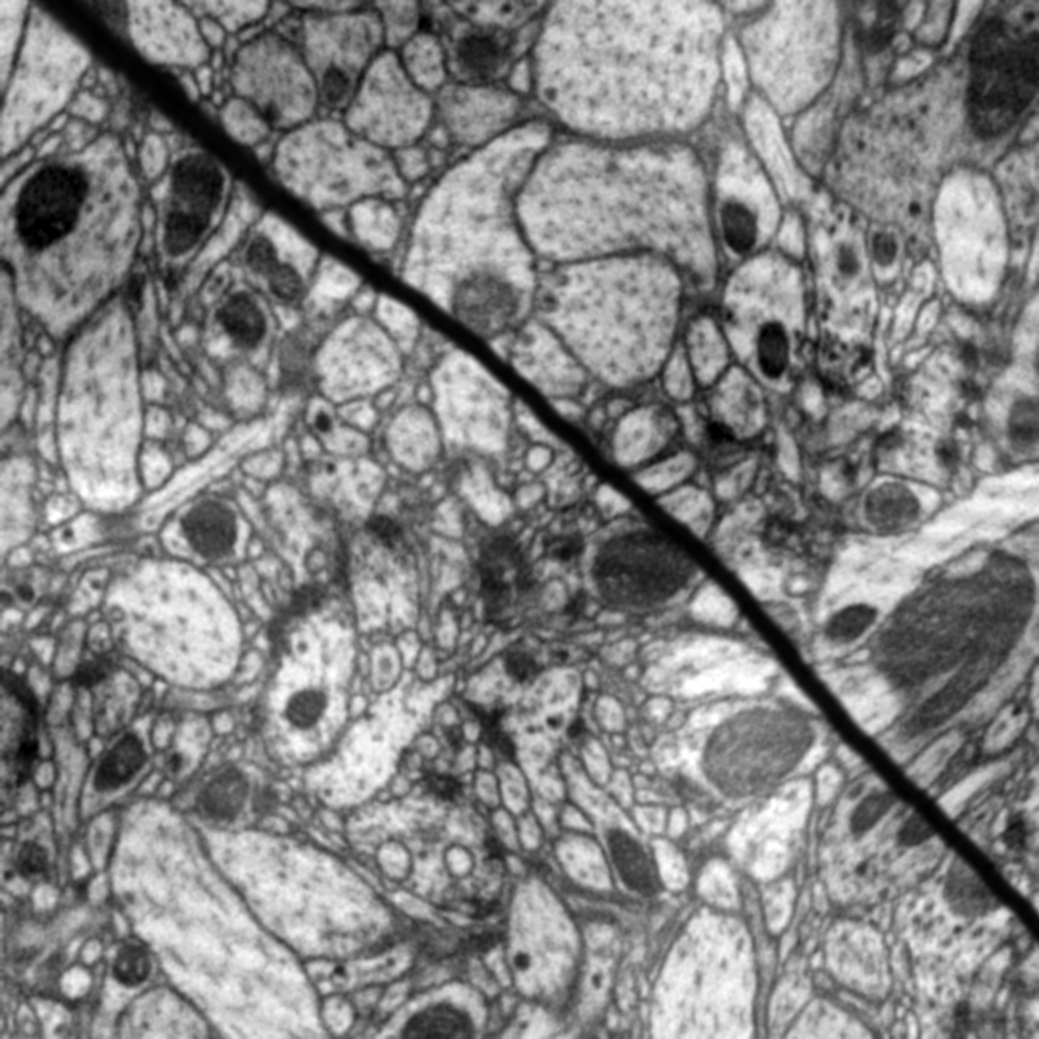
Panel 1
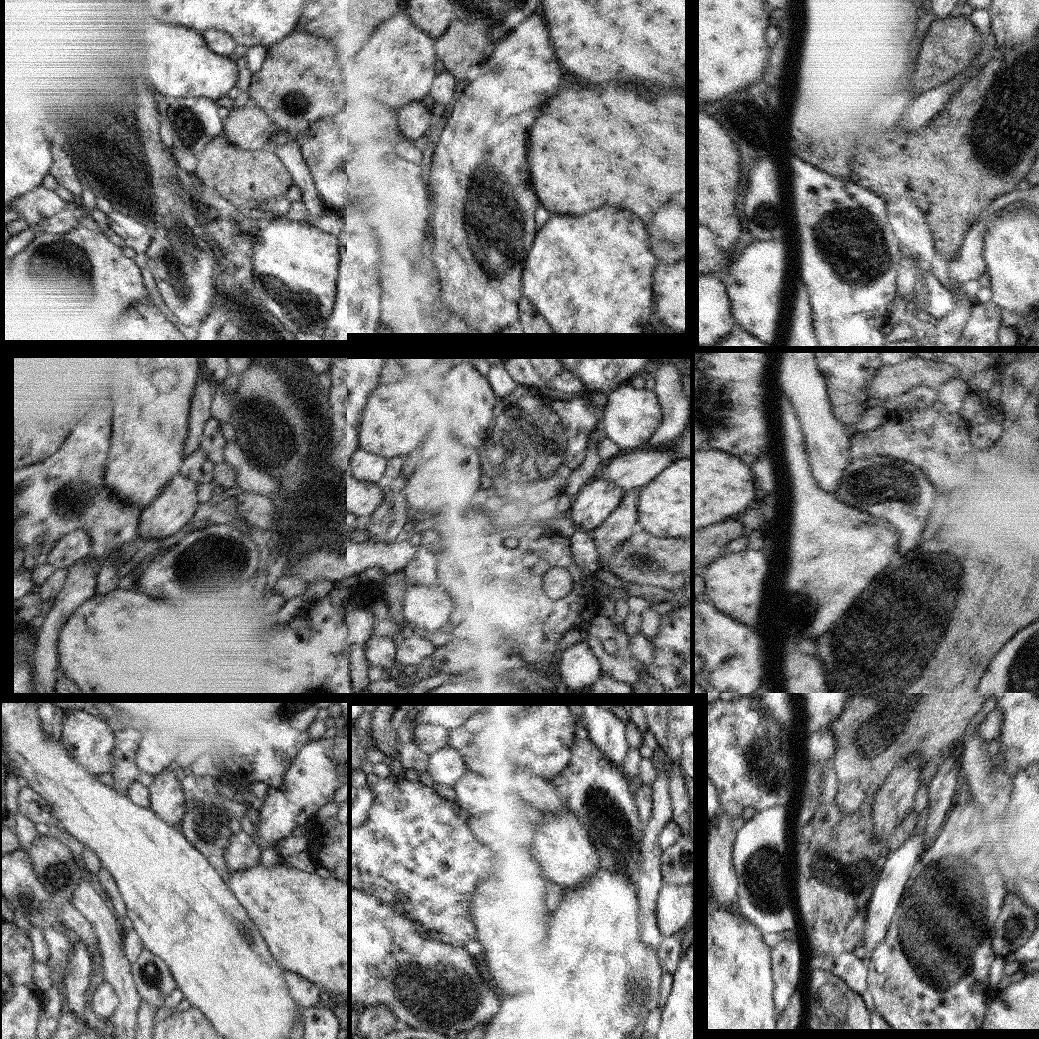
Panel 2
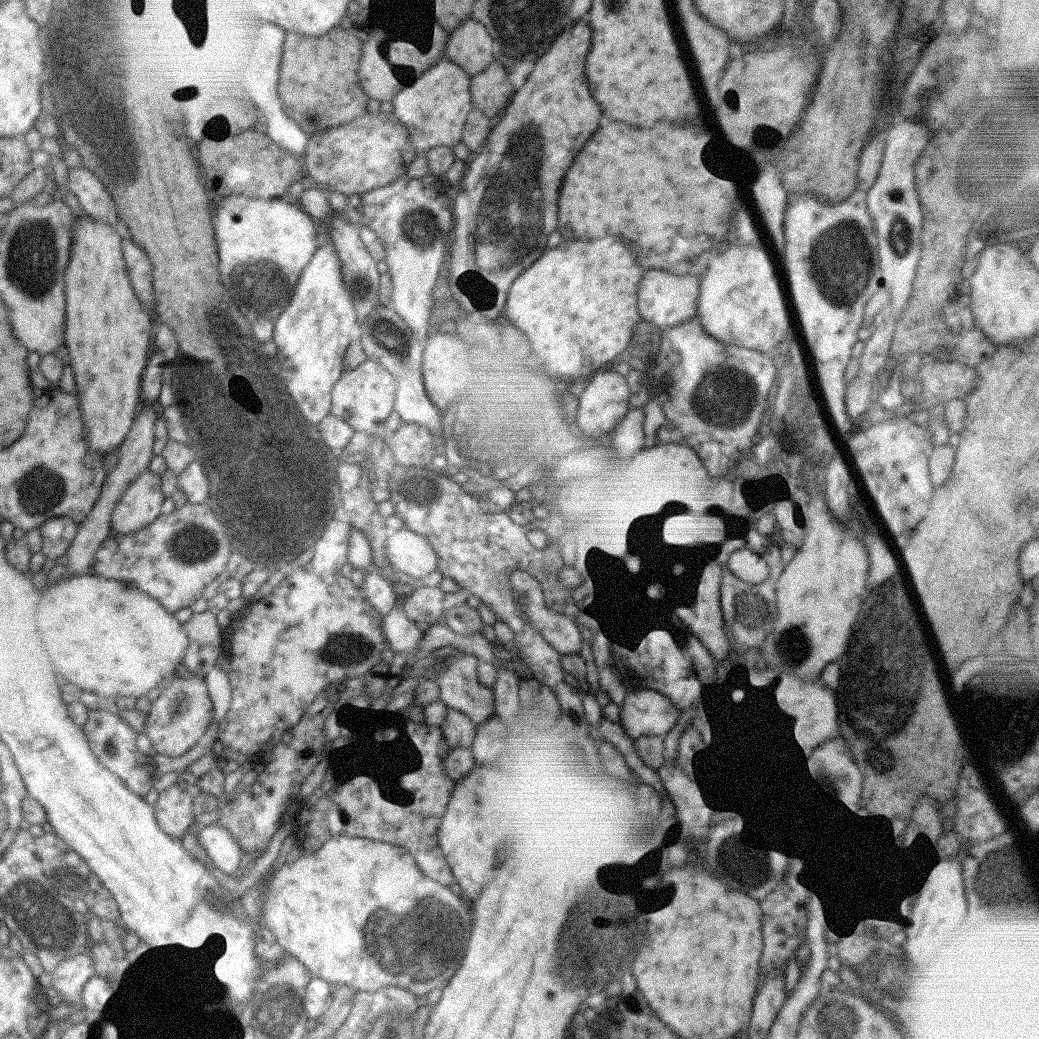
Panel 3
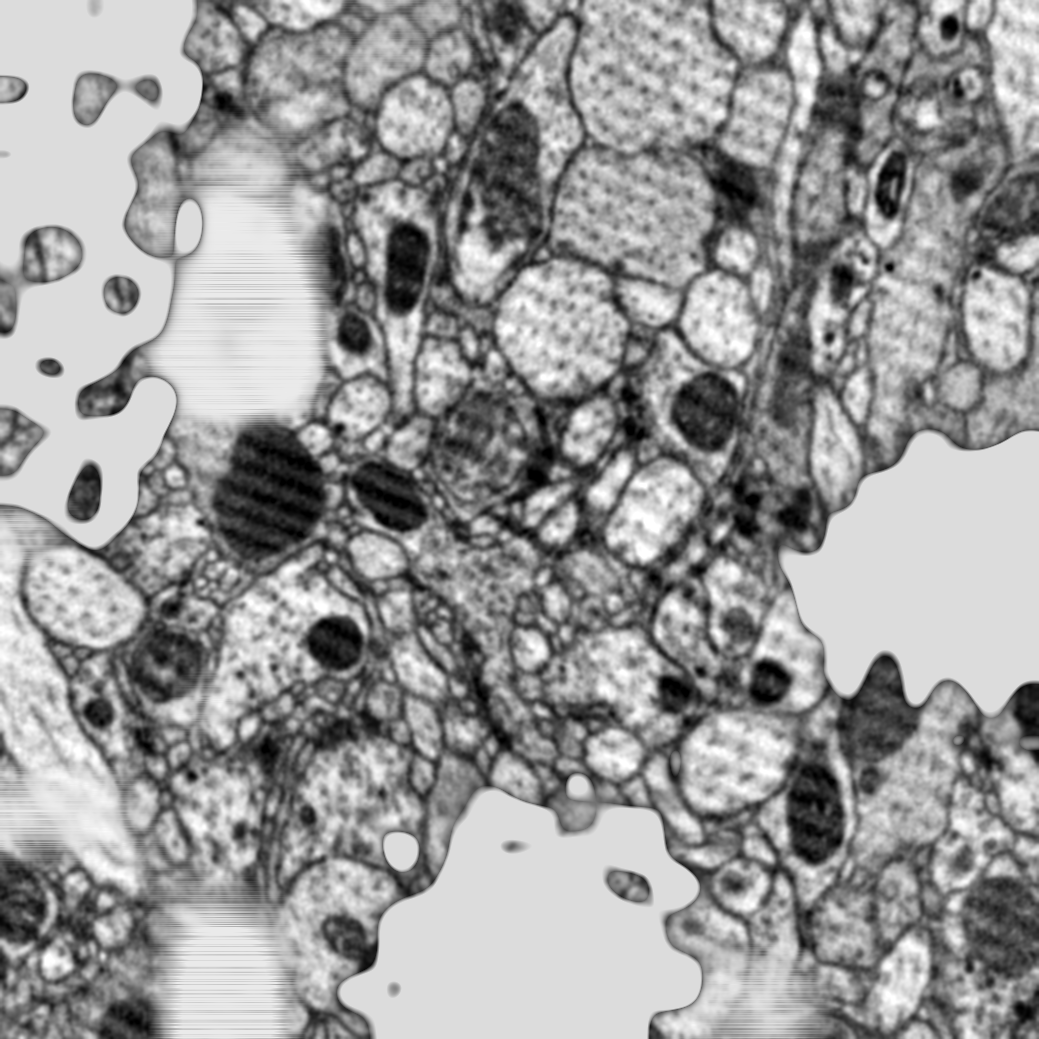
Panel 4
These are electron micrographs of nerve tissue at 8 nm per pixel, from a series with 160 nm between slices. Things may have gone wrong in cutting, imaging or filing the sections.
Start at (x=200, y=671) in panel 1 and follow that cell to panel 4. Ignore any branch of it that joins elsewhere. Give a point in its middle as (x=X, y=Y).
(x=82, y=602)

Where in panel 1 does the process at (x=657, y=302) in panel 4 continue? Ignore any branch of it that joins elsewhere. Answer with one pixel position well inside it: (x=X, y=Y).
(x=709, y=353)

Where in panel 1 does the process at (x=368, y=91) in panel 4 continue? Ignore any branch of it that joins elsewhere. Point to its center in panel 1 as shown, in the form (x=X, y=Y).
(x=334, y=49)

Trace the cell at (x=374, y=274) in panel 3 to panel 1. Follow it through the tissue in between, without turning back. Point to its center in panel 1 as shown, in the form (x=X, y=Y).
(x=395, y=311)

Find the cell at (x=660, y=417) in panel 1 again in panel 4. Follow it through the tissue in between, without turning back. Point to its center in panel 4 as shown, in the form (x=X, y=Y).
(x=591, y=425)

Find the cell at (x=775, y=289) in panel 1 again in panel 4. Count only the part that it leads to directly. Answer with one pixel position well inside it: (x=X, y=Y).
(x=719, y=323)

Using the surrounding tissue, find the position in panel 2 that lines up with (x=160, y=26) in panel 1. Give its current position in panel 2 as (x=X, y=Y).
(x=173, y=60)

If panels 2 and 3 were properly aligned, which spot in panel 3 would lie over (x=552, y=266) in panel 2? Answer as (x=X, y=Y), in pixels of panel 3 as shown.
(x=553, y=282)

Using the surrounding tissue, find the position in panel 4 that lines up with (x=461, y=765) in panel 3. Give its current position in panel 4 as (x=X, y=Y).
(x=442, y=793)

